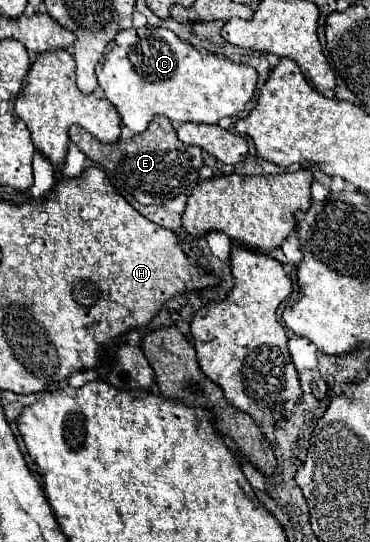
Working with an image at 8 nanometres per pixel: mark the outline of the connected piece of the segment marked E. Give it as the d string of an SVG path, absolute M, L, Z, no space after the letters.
M156 115L144 133L130 139L120 137L116 143L102 143L78 125L72 125L68 133L70 141L76 143L76 147L108 175L110 183L120 193L130 193L140 205L162 205L166 199L176 195L190 195L198 185L202 151L196 145L178 141L174 125L164 115Z

